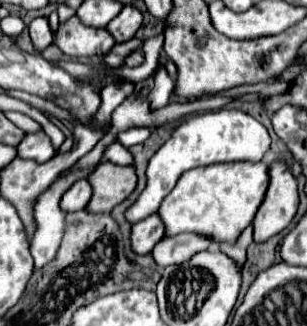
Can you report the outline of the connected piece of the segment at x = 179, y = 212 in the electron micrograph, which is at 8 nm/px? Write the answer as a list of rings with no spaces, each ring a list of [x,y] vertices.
[[[265,162],[213,164],[185,172],[157,210],[165,224],[165,236],[193,232],[199,236],[209,236],[209,240],[217,244],[235,244],[241,232],[251,224],[259,204],[263,202],[267,186],[269,176]]]

